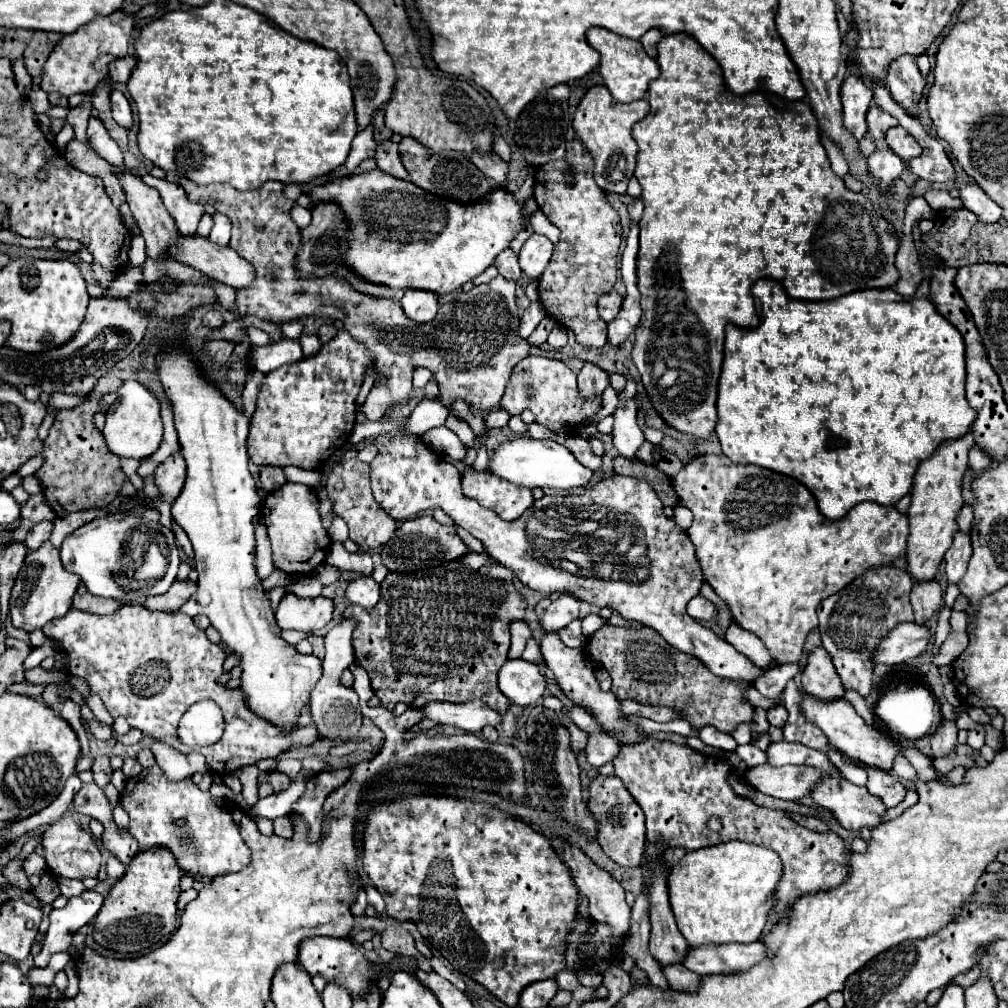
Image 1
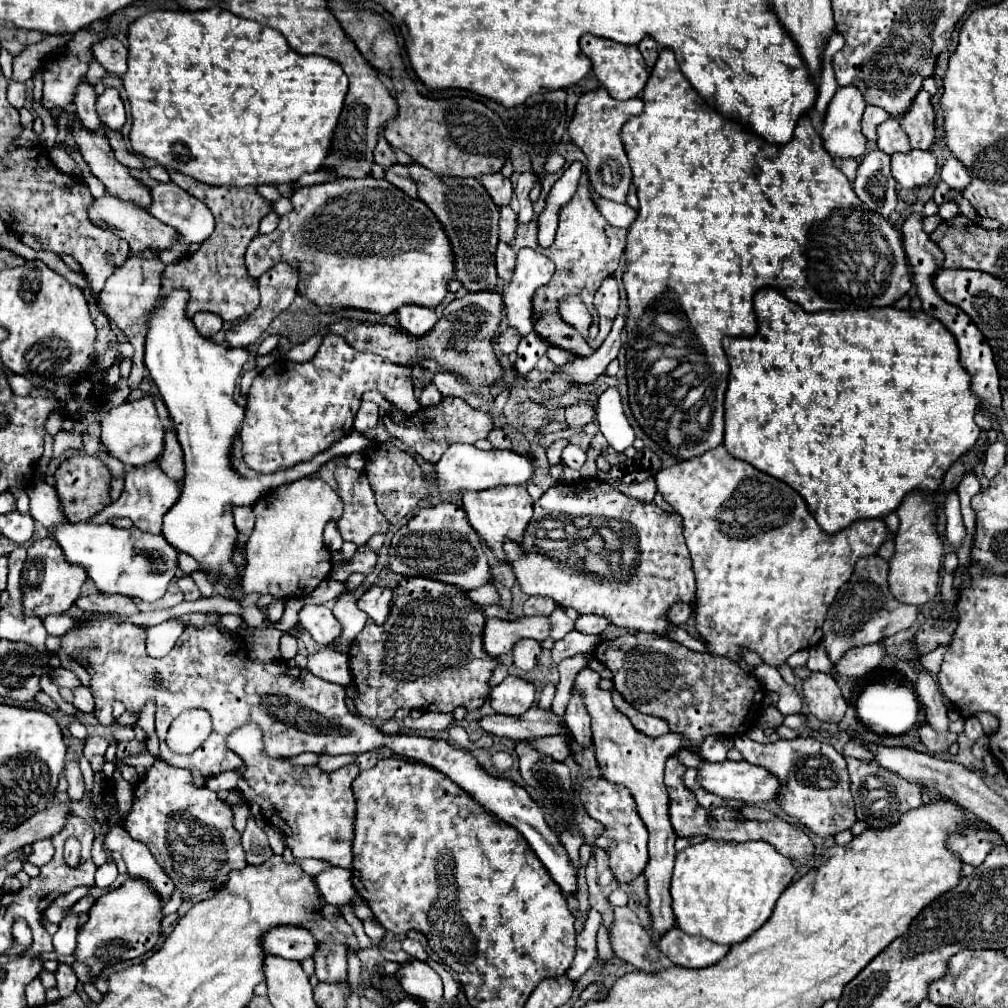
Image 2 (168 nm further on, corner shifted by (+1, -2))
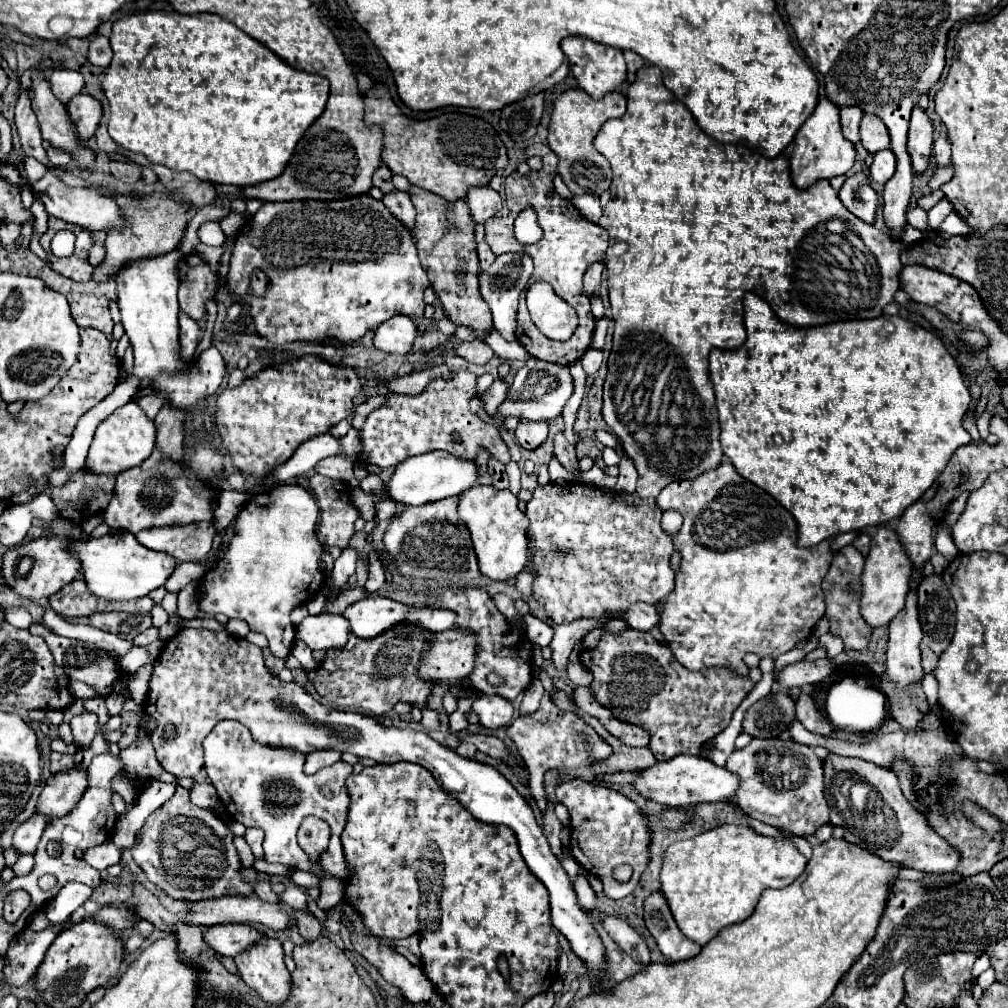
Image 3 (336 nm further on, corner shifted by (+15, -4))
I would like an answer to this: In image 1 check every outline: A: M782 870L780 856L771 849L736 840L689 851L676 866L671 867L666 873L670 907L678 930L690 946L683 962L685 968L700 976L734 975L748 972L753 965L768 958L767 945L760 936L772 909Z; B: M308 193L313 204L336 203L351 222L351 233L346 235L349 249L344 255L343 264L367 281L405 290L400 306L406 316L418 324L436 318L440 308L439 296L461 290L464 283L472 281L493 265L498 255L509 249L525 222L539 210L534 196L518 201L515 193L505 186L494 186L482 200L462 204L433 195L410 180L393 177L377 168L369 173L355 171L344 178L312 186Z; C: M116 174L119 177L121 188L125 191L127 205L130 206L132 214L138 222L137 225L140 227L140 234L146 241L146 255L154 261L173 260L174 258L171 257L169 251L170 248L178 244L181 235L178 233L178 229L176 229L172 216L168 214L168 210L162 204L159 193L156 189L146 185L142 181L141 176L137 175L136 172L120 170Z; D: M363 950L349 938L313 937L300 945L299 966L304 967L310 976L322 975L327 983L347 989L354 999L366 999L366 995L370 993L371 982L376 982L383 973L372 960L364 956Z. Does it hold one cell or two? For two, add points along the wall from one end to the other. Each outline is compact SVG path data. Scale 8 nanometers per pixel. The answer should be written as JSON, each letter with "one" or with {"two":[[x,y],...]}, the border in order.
{"A":{"two":[[759,940],[749,943],[702,944],[690,947]]},"B":{"two":[[404,289],[421,288],[436,292],[439,295]]},"C":"one","D":"one"}

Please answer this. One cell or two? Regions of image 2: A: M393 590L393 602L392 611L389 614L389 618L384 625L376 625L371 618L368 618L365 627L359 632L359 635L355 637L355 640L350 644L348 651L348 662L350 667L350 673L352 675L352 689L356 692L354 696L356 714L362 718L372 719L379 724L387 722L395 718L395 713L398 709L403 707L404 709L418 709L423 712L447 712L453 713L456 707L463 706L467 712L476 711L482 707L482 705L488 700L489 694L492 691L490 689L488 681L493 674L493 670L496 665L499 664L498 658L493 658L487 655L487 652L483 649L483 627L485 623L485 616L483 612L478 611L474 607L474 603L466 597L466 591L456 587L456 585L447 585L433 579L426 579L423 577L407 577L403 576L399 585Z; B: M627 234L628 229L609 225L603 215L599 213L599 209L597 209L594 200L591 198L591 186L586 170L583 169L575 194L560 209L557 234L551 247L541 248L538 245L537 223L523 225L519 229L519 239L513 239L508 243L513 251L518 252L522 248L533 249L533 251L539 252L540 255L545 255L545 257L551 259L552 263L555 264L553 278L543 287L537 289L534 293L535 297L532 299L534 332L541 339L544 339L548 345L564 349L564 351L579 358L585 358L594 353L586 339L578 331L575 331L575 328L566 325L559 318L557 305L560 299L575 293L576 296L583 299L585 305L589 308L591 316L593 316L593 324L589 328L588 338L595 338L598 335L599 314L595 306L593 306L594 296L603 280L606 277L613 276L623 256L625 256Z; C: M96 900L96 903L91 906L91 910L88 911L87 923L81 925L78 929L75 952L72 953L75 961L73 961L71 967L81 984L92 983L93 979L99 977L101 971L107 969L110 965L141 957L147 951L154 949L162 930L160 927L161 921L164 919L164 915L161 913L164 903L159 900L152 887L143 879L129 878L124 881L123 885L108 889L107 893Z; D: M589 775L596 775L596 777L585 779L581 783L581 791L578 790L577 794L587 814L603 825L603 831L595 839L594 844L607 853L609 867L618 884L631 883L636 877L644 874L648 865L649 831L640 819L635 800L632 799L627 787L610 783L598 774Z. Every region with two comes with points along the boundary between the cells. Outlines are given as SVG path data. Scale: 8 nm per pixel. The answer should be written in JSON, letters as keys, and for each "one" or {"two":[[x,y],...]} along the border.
{"A":"one","B":"one","C":"one","D":"one"}

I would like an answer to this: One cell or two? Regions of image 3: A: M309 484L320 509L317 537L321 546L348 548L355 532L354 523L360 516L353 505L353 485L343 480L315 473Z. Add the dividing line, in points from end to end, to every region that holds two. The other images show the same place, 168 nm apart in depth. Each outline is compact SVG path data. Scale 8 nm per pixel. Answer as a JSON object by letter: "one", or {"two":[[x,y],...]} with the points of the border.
{"A":"one"}

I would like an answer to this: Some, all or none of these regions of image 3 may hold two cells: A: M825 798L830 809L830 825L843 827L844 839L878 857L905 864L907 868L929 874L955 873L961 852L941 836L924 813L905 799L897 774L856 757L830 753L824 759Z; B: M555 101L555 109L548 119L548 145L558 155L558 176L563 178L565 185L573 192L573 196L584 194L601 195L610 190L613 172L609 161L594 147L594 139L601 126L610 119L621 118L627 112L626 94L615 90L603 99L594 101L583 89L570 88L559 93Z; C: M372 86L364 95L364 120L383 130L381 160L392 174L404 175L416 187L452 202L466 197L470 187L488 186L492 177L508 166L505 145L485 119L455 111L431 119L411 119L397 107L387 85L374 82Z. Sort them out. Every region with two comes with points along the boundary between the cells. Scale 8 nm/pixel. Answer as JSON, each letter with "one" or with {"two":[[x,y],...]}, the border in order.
{"A":"one","B":"one","C":"one"}

